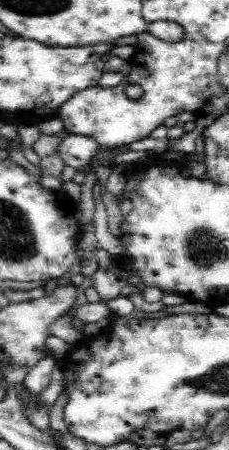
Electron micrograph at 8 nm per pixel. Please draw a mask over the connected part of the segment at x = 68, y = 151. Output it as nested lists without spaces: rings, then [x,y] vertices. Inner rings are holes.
[[[69,134],[63,142],[58,144],[57,152],[67,166],[78,170],[100,151],[99,147],[100,144],[93,137]]]

